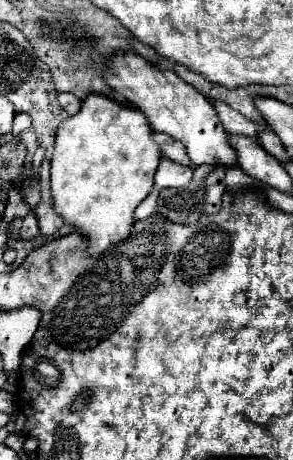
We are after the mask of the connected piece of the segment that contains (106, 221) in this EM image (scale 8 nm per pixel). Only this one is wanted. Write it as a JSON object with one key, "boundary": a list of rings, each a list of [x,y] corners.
{"boundary":[[[87,96],[81,102],[79,114],[63,120],[55,136],[55,150],[51,158],[53,210],[65,224],[71,224],[75,232],[83,234],[89,254],[101,254],[111,244],[117,244],[129,236],[131,226],[135,224],[133,212],[137,204],[151,192],[159,160],[159,146],[155,146],[147,118],[143,118],[139,110],[123,106],[107,96]]]}

